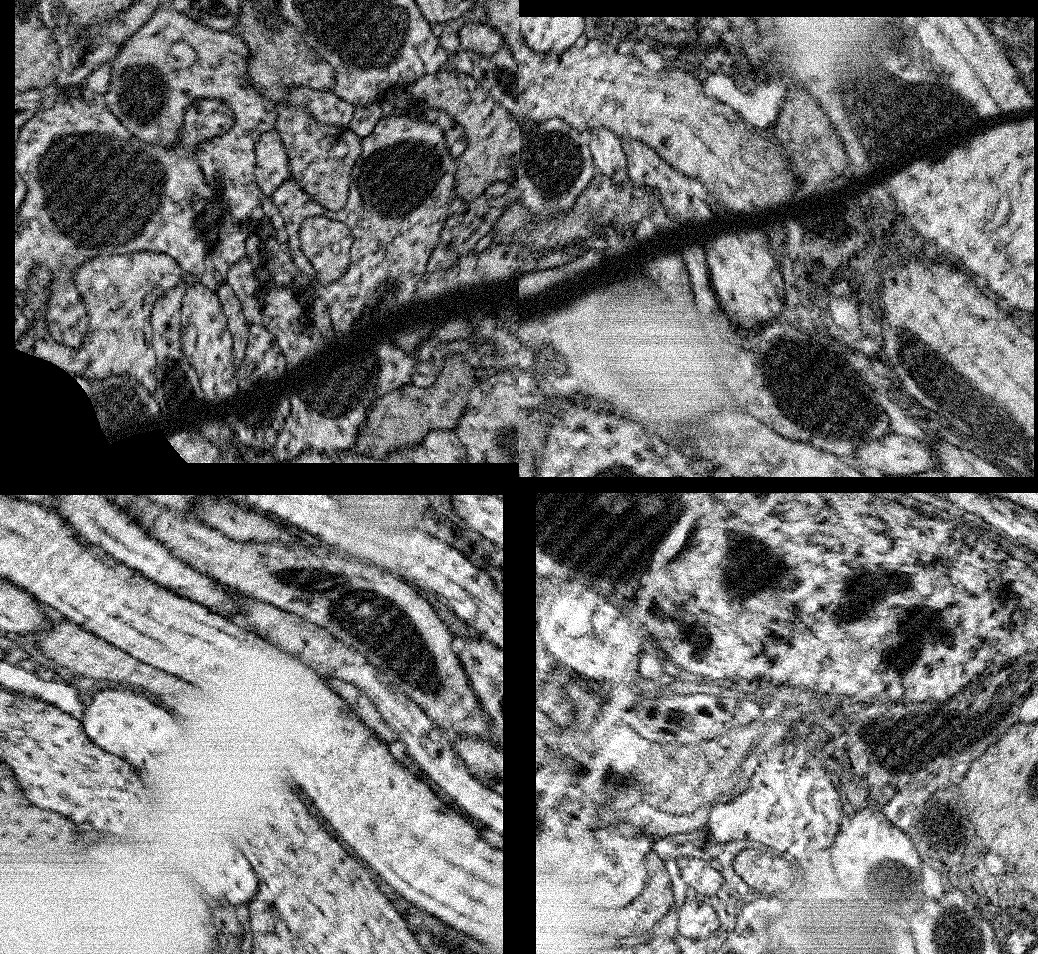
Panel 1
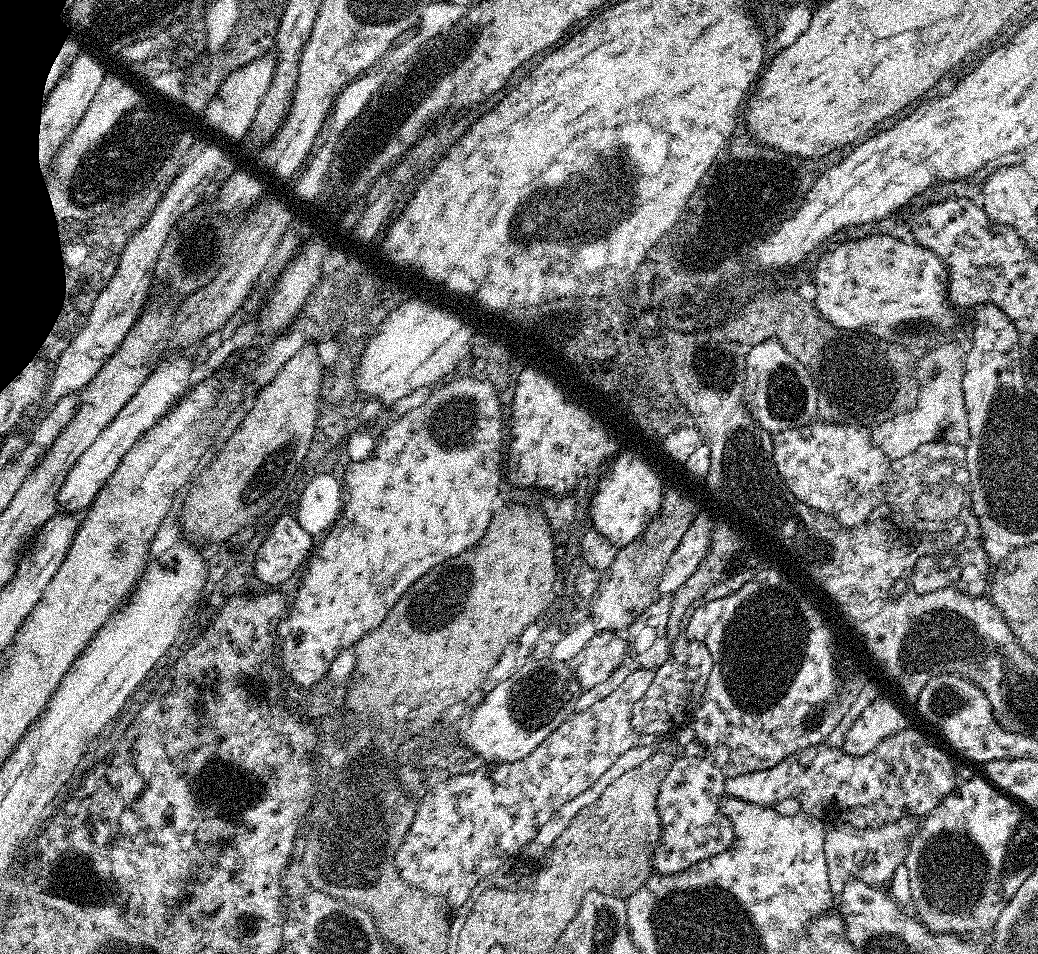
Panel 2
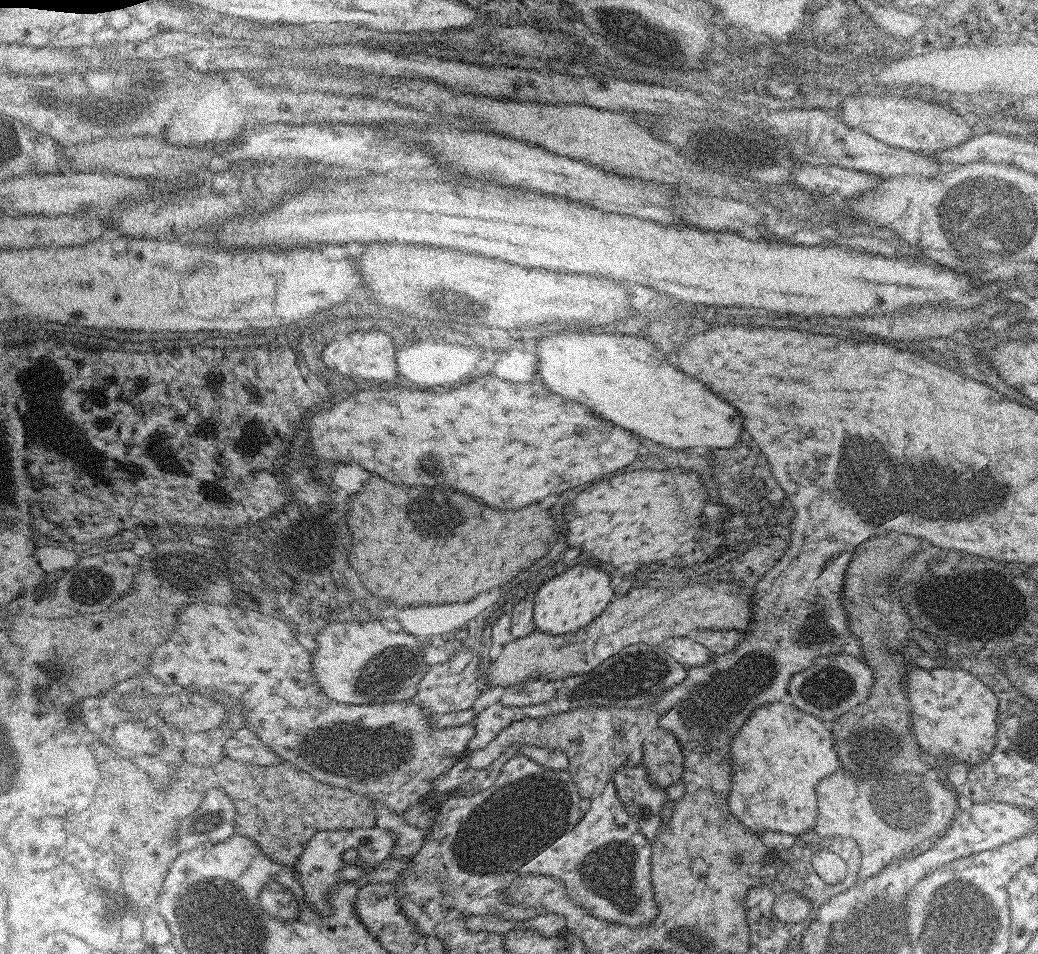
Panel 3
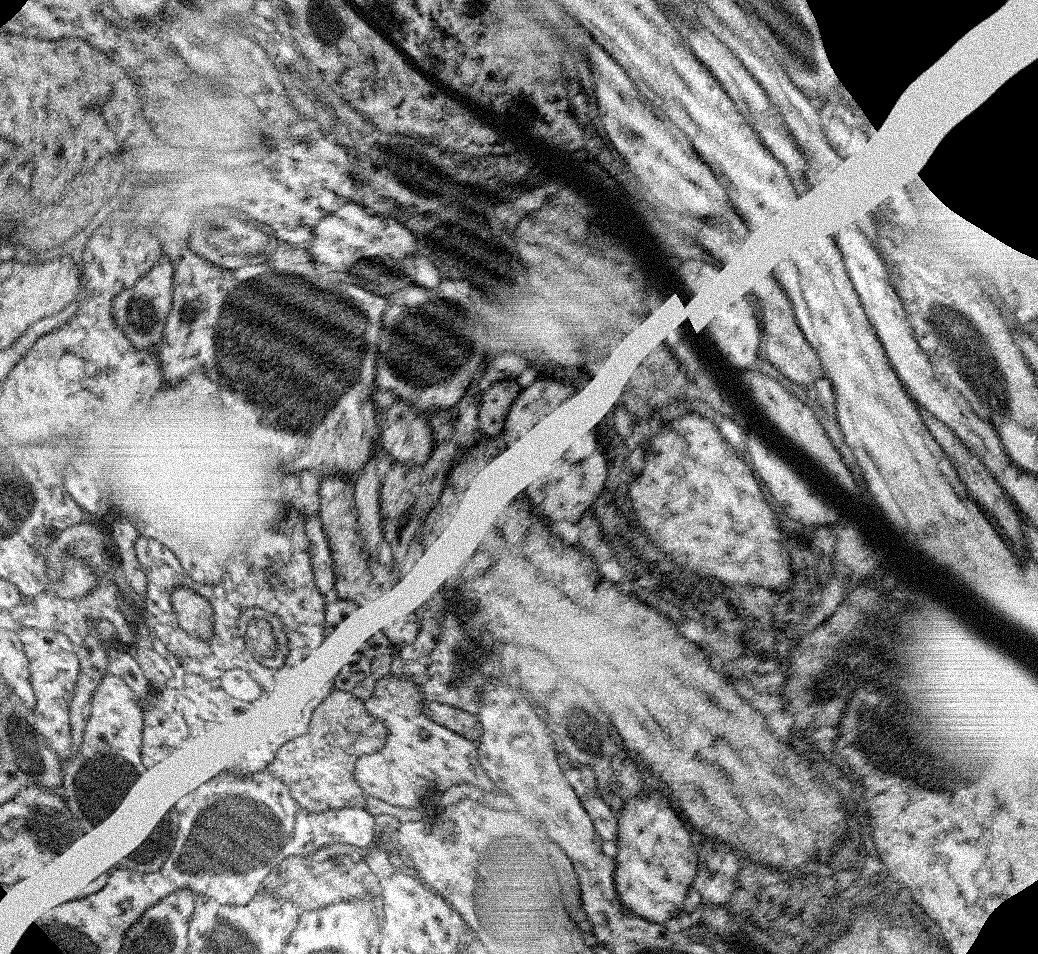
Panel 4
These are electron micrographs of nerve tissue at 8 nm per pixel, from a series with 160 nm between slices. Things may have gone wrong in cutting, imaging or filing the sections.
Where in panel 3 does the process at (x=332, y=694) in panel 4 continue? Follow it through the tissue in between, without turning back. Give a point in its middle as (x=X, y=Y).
(x=706, y=862)

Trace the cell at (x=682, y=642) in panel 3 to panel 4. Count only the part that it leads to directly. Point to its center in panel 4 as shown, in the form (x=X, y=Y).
(x=536, y=674)

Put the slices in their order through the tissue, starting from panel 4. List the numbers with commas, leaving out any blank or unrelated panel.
4, 1, 3, 2

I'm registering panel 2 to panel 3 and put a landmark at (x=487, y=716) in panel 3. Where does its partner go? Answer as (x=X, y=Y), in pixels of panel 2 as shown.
(x=649, y=624)

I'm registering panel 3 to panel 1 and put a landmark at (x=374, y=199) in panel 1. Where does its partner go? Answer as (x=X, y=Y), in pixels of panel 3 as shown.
(x=510, y=853)

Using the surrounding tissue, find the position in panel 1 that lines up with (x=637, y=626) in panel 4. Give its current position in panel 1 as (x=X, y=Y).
(x=671, y=79)

